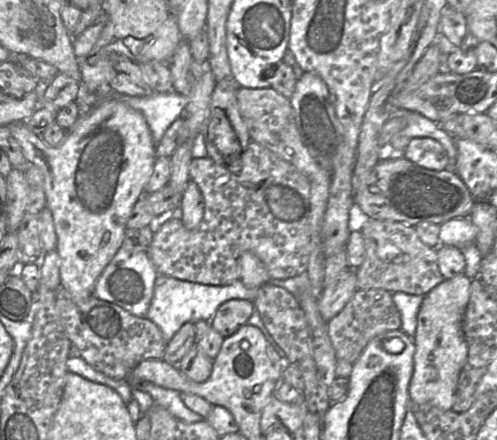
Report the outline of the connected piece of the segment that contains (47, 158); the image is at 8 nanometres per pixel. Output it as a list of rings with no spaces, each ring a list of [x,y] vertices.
[[[114,96],[104,97],[99,106],[92,112],[81,115],[74,126],[69,130],[66,130],[67,134],[64,141],[58,147],[51,147],[47,145],[41,136],[33,133],[28,129],[25,123],[12,123],[7,125],[12,136],[19,143],[23,155],[26,160],[36,165],[41,169],[44,175],[44,191],[46,197],[46,207],[51,211],[57,235],[56,251],[60,257],[60,283],[68,291],[74,302],[81,302],[93,295],[93,289],[99,276],[103,272],[104,268],[115,256],[120,249],[124,240],[126,231],[126,224],[129,216],[133,210],[135,203],[145,194],[145,186],[148,183],[151,174],[153,172],[154,164],[157,159],[156,155],[156,143],[153,141],[153,137],[147,121],[143,114],[131,108],[126,103]]]

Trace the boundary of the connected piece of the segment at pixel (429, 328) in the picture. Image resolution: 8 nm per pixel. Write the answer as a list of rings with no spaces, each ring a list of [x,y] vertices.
[[[464,273],[444,279],[424,296],[417,316],[413,374],[409,384],[410,404],[435,406],[451,410],[458,388],[460,372],[468,357],[468,345],[462,330],[462,320],[471,294],[471,278]]]

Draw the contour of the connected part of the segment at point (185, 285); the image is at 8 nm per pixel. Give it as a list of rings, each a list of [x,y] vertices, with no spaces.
[[[157,275],[153,297],[146,318],[155,323],[161,330],[166,343],[187,322],[196,323],[199,320],[210,321],[217,309],[223,303],[232,299],[254,301],[259,288],[249,289],[241,281],[230,285],[214,286],[183,281],[174,277]]]

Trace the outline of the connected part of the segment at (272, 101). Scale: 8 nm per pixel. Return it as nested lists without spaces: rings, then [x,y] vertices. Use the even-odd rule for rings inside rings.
[[[238,88],[237,100],[251,140],[266,147],[281,159],[292,164],[298,171],[312,177],[320,166],[310,155],[297,129],[290,100],[273,88]]]

